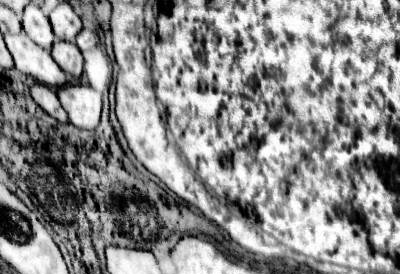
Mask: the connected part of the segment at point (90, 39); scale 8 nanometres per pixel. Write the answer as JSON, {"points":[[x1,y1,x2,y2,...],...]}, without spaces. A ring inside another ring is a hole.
{"points":[[84,28,84,30,78,34,76,44,78,44,78,48,80,48,82,52,86,52,86,50,90,50,90,48,94,48,94,46,98,44,98,36,96,36,96,32,94,32,94,30]]}

